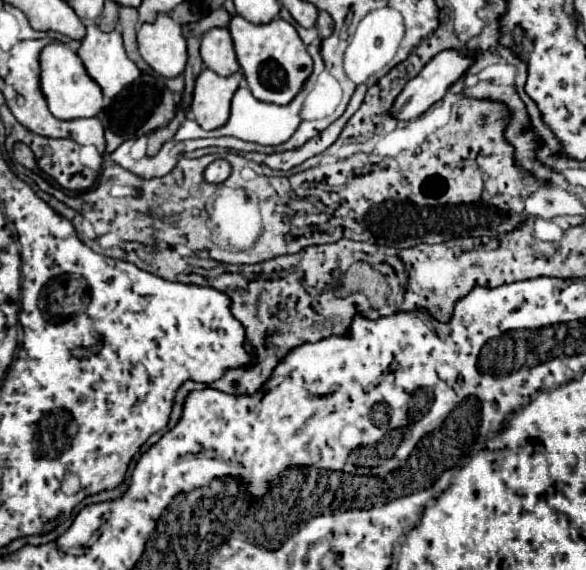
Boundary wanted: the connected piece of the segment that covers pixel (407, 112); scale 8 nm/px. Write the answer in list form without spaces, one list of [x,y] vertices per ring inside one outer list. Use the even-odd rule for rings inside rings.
[[[452,49],[438,53],[434,59],[428,61],[428,65],[418,73],[418,77],[414,77],[414,79],[410,79],[410,81],[406,83],[406,87],[404,87],[402,93],[396,97],[396,101],[394,101],[392,109],[390,109],[392,117],[396,117],[396,119],[400,119],[400,121],[410,121],[410,119],[420,117],[432,103],[440,101],[440,99],[446,95],[448,87],[450,87],[454,81],[458,81],[458,77],[472,65],[472,61],[474,61],[474,59],[470,59],[470,57],[466,57],[466,55],[460,55],[458,51],[452,51]]]

